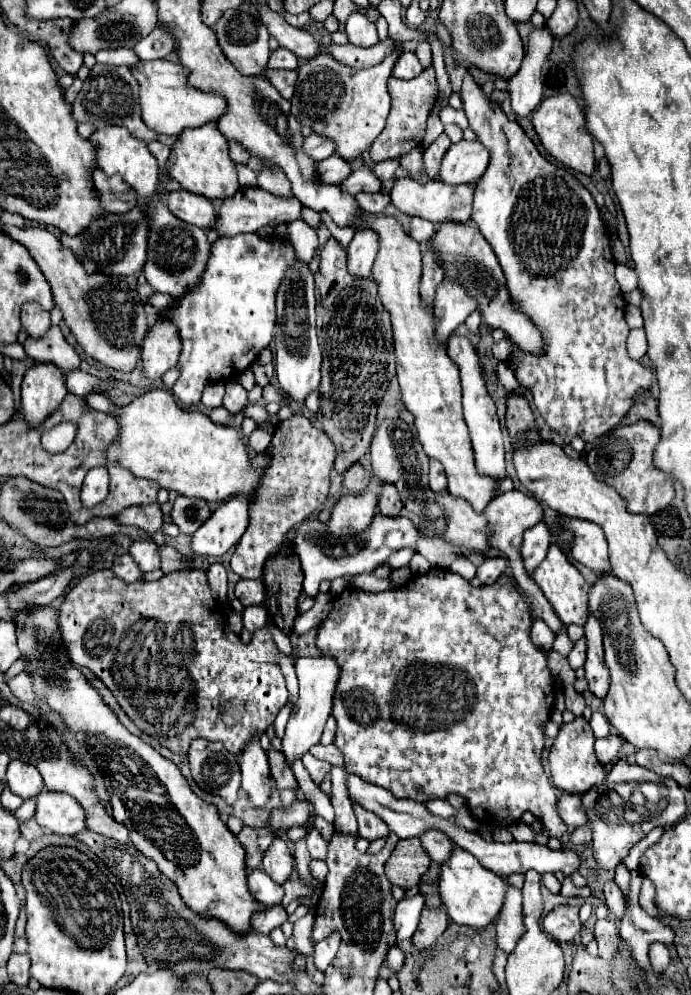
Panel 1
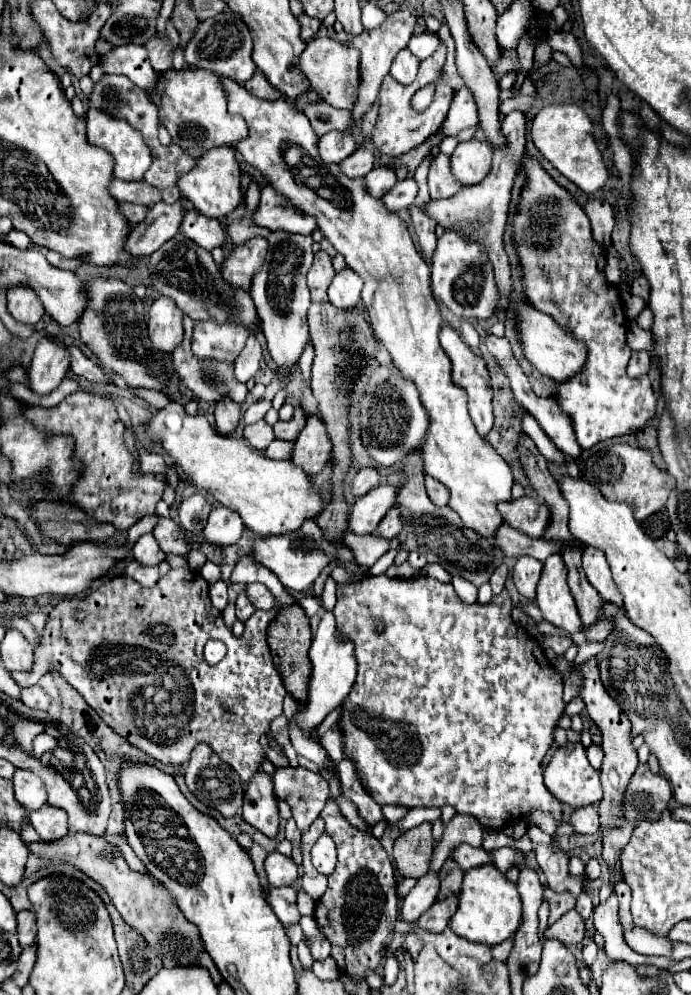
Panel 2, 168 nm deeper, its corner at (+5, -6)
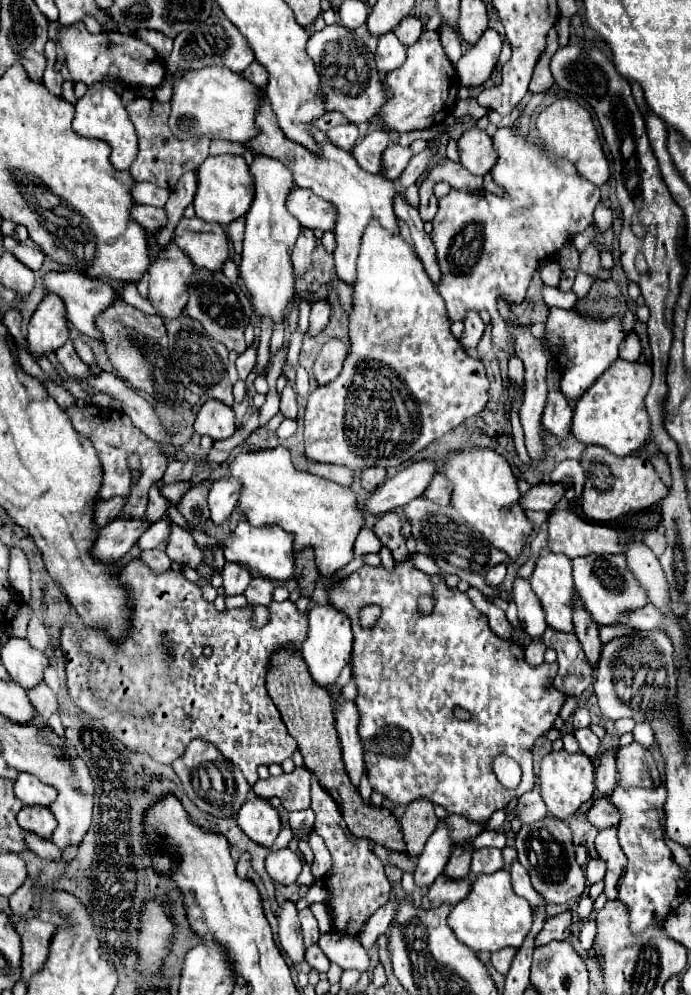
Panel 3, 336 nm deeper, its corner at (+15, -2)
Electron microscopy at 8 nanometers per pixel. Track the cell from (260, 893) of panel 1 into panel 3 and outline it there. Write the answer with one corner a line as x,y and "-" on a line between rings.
286,899
280,905
278,939
280,939
280,945
282,945
284,953
292,959
292,963
298,963
298,961
304,959
304,943
302,943
298,911
294,907
294,901
290,901
290,899

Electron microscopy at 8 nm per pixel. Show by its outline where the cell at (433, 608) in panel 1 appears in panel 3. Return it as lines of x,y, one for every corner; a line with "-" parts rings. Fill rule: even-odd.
362,565
356,573
352,573
350,577
334,583
328,587
328,601
330,605
334,605
336,609
340,609
342,613
348,615
348,619
352,621
352,631
354,631
354,651
352,651
352,679
358,687
358,697
356,697
356,707
358,707
358,713
360,713
360,741
364,745
364,765
366,765
366,773
368,773
368,779
370,779
370,785
374,791
378,791
380,795
384,795
388,801
392,801
394,805
408,805
412,803
414,799
428,799
436,805
442,805
448,813
458,813
458,815
464,815
466,819
470,821
476,821
476,823
482,823
486,821
494,811
498,809
504,809
512,799
516,799
518,795
526,793
526,791
532,791
536,787
536,777
534,777
534,769
532,769
532,747
536,743
538,737
544,737
552,727
554,727
554,721
558,717
558,711
564,703
564,695
560,691
556,691
550,683
558,671
558,665
556,663
542,663
540,669
536,667
530,667
522,655
522,645
516,643
516,641
510,641
510,639
502,639
498,637
496,633
492,633
492,629
488,627
488,617
484,613
480,613
472,601
466,597
466,593
460,593
458,589
450,589
446,583
442,583
440,577
436,575
426,575
422,571
418,571
416,567
412,565
396,565
392,571
386,571
382,565
378,567
370,567
370,565
-
422,595
430,595
434,599
434,609
432,613
424,615
420,613
420,607
418,607
418,601
-
364,605
378,605
382,609
382,619
378,621
378,625
374,629
360,629
358,625
358,611
360,607
-
454,707
462,707
470,713
470,719
466,721
460,721
452,715
452,709
-
498,755
508,755
512,759
516,759
516,763
520,765
522,769
522,781
518,785
518,789
506,789
498,777
494,775
494,759

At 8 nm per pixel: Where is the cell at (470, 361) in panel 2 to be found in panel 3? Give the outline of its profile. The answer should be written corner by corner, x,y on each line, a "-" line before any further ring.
372,221
362,237
362,247
360,247
360,257
358,257
358,279
354,289
354,309
350,315
350,343
352,349
344,361
342,373
330,381
328,385
318,387
310,397
308,397
308,405
306,405
306,415
304,415
304,441
306,441
306,455
320,461
320,463
332,463
332,465
344,465
350,467
354,471
362,471
366,467
396,467
400,463
406,463
410,457
414,457
418,451
426,449
432,441
438,439
438,429
442,433
458,427
462,421
466,421
468,417
478,415
486,401
488,401
488,379
486,379
486,371
480,359
472,359
470,355
466,355
466,351
462,349
460,341
452,335
450,325
452,321
448,319
446,313
446,305
440,297
440,293
434,289
430,277
424,273
424,265
422,261
412,253
412,249
406,245
404,239
400,237
392,237
386,229
382,229
376,221

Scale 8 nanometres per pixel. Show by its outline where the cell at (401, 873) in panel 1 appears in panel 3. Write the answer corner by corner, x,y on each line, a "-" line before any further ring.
412,801
412,805
406,807
406,813
400,819
400,831
404,835
406,843
406,855
416,859
432,831
436,829
438,817
434,815
434,805
430,801

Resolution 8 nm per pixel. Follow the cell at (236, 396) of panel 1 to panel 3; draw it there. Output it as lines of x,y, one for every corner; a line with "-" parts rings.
208,399
196,415
194,431
200,435
208,435
214,441
232,437
236,431
236,417
234,417
232,407
216,399

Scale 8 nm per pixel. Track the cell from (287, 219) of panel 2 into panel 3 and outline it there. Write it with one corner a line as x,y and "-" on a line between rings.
292,189
288,195
288,211
300,221
302,227
308,229
320,229
320,231
332,231
336,221
336,211
328,201
322,201
308,189

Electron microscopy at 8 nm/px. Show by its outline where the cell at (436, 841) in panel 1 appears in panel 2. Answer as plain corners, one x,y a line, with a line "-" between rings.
460,845
454,853
452,853
452,859
464,869
464,871
470,871
474,867
482,867
482,865
488,865
494,861
492,853
482,849
482,847
470,847
470,845

